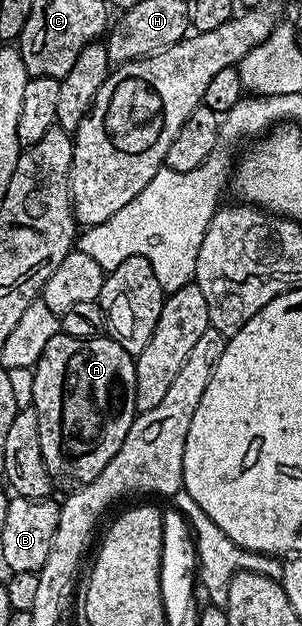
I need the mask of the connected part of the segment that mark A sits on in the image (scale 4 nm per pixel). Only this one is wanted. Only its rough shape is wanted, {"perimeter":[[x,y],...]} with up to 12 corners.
{"perimeter":[[108,335],[43,346],[31,406],[47,470],[90,484],[137,411]]}

